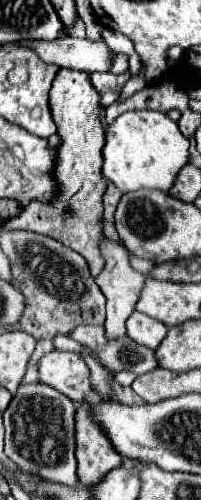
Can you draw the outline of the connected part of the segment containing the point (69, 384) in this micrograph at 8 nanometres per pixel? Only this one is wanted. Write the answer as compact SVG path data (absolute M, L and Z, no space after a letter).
M50 351L38 361L38 381L64 393L70 401L82 403L90 393L90 373L78 353Z

